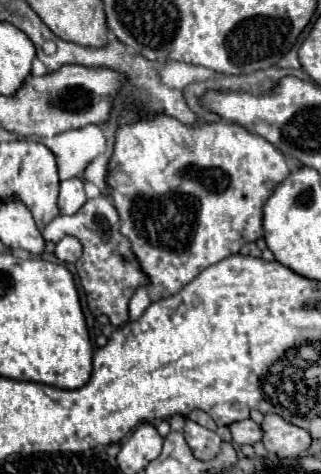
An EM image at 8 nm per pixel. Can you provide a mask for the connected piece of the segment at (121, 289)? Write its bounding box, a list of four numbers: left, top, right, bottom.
[44,196,148,326]

